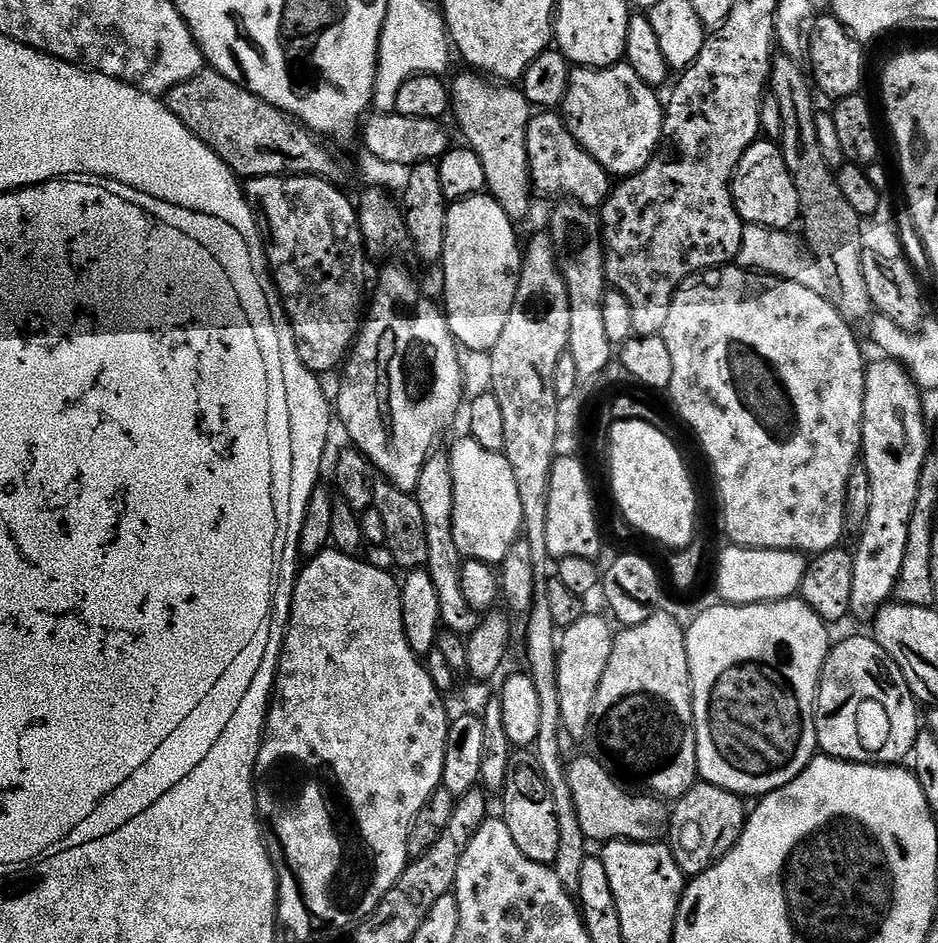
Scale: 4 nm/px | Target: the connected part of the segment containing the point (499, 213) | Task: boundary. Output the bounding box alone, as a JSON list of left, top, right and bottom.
[444,195,522,353]

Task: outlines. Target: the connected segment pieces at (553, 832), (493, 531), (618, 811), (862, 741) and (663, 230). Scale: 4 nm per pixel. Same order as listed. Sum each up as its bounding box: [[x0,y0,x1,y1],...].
[[502,768,560,864],[449,438,524,565],[567,755,670,846],[816,635,922,766],[598,8,776,336]]

